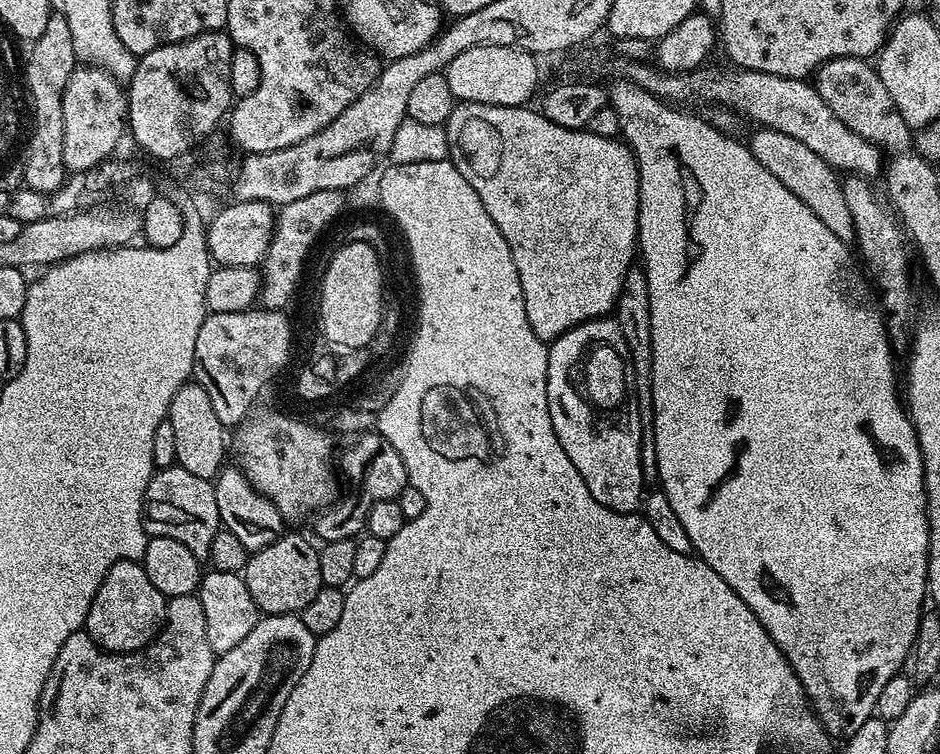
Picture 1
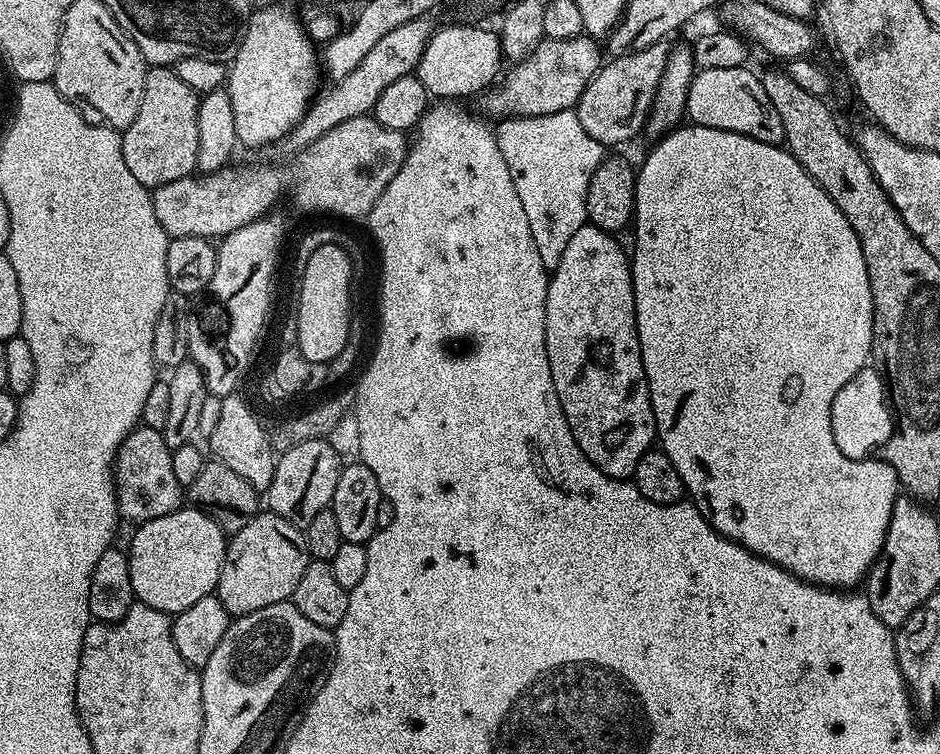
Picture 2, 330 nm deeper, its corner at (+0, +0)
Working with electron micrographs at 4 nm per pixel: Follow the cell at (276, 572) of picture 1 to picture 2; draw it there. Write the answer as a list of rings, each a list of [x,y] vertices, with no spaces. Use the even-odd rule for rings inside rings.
[[[261,510],[242,530],[231,533],[214,594],[232,618],[262,610],[262,606],[274,606],[291,597],[309,559],[303,531],[270,510]]]

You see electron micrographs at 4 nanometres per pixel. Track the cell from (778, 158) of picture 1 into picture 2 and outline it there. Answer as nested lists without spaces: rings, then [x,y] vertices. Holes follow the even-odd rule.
[[[748,66],[736,69],[702,69],[690,82],[690,90],[684,107],[692,124],[710,126],[718,130],[730,130],[734,134],[746,134],[758,142],[784,144],[782,117],[766,95],[763,79],[755,76]]]

